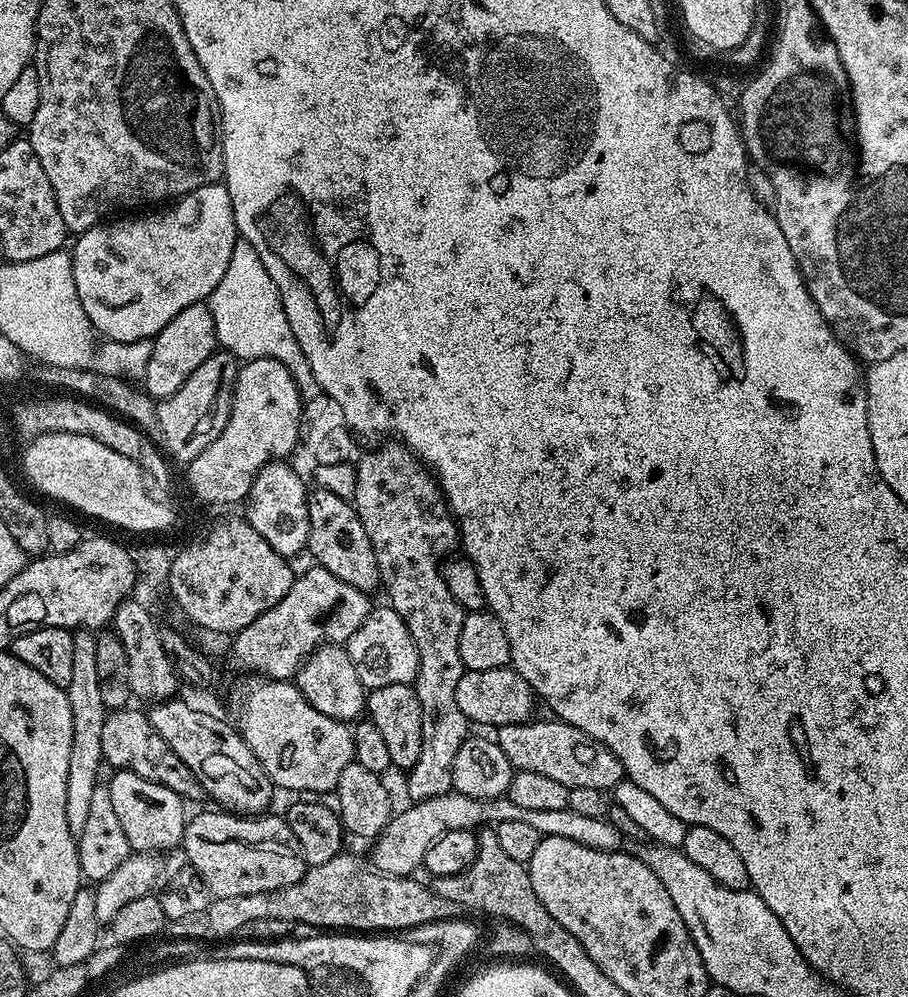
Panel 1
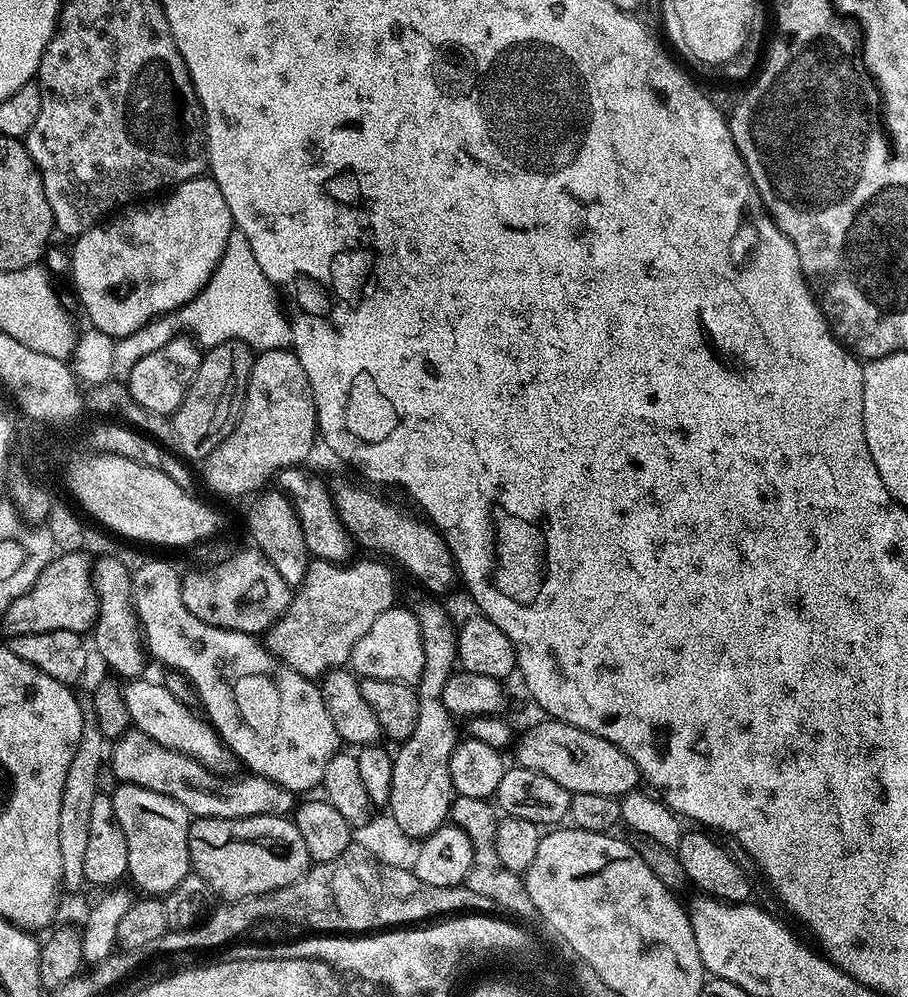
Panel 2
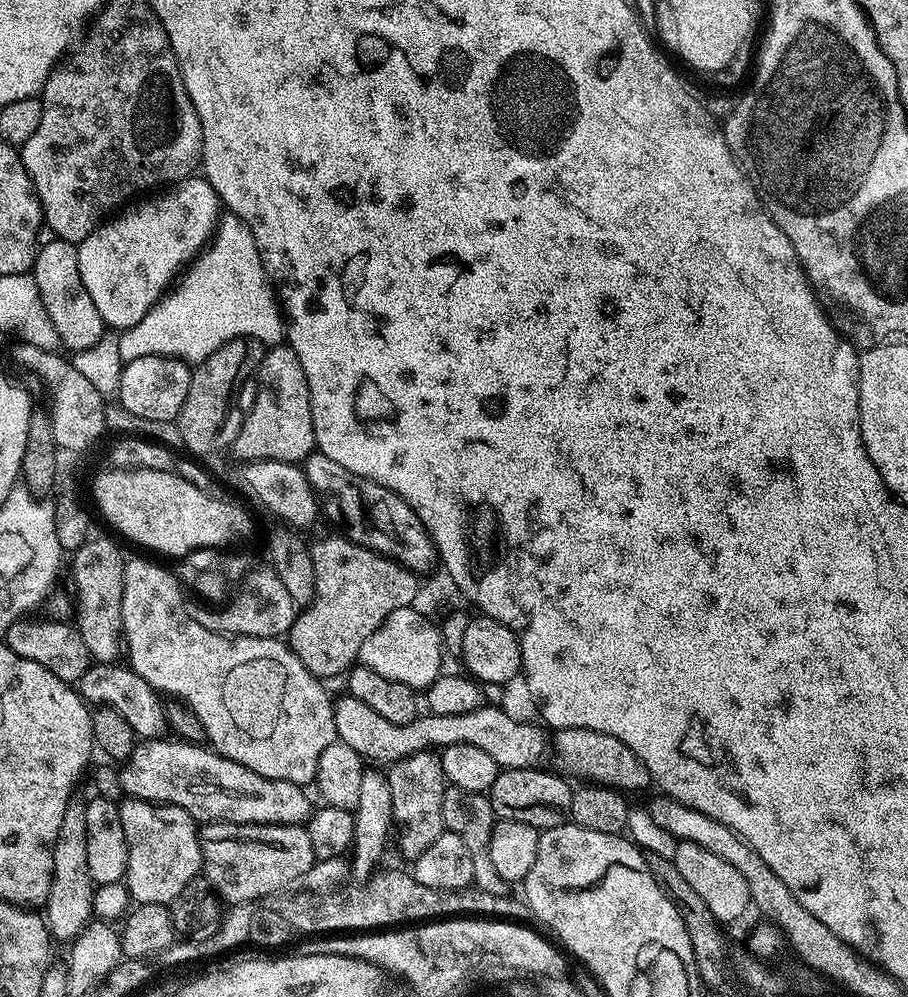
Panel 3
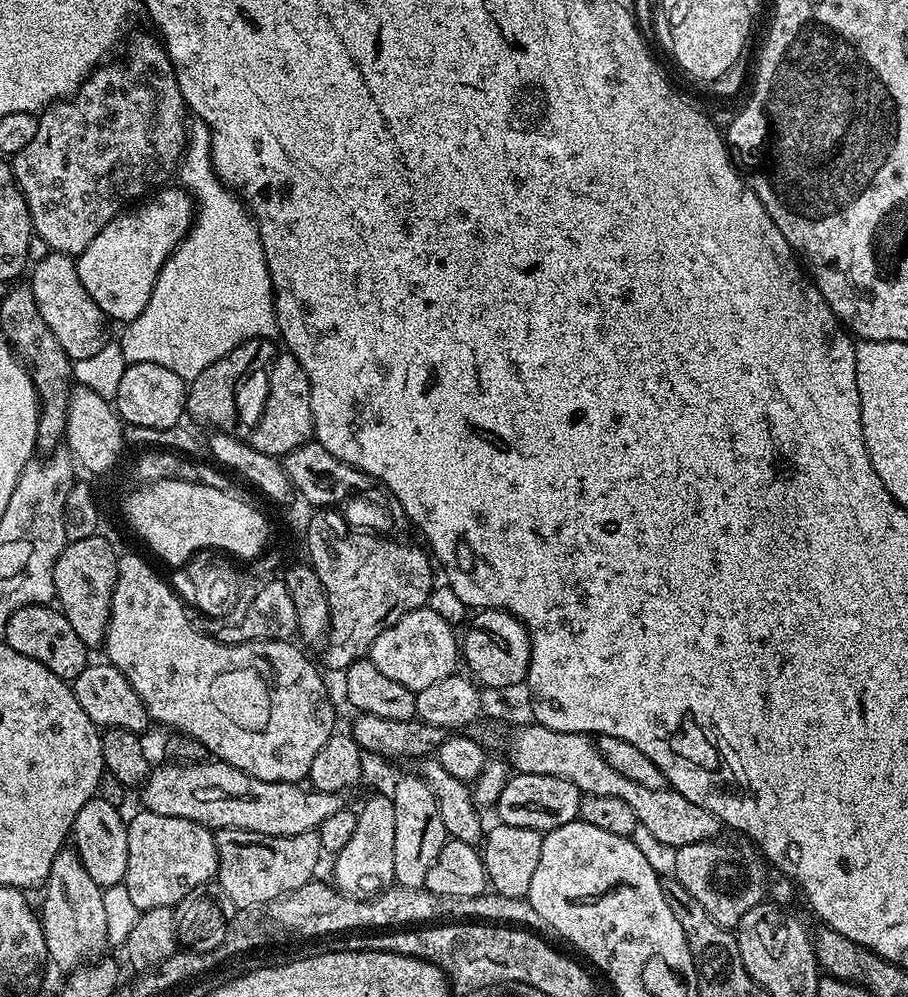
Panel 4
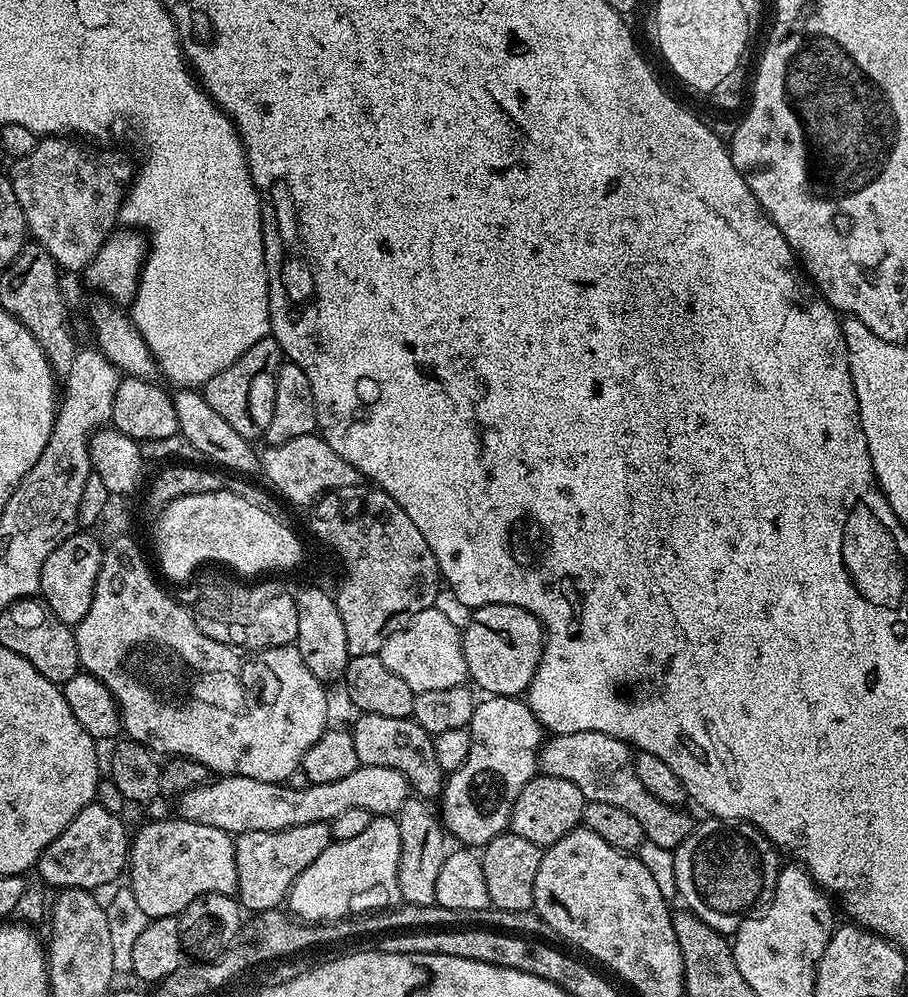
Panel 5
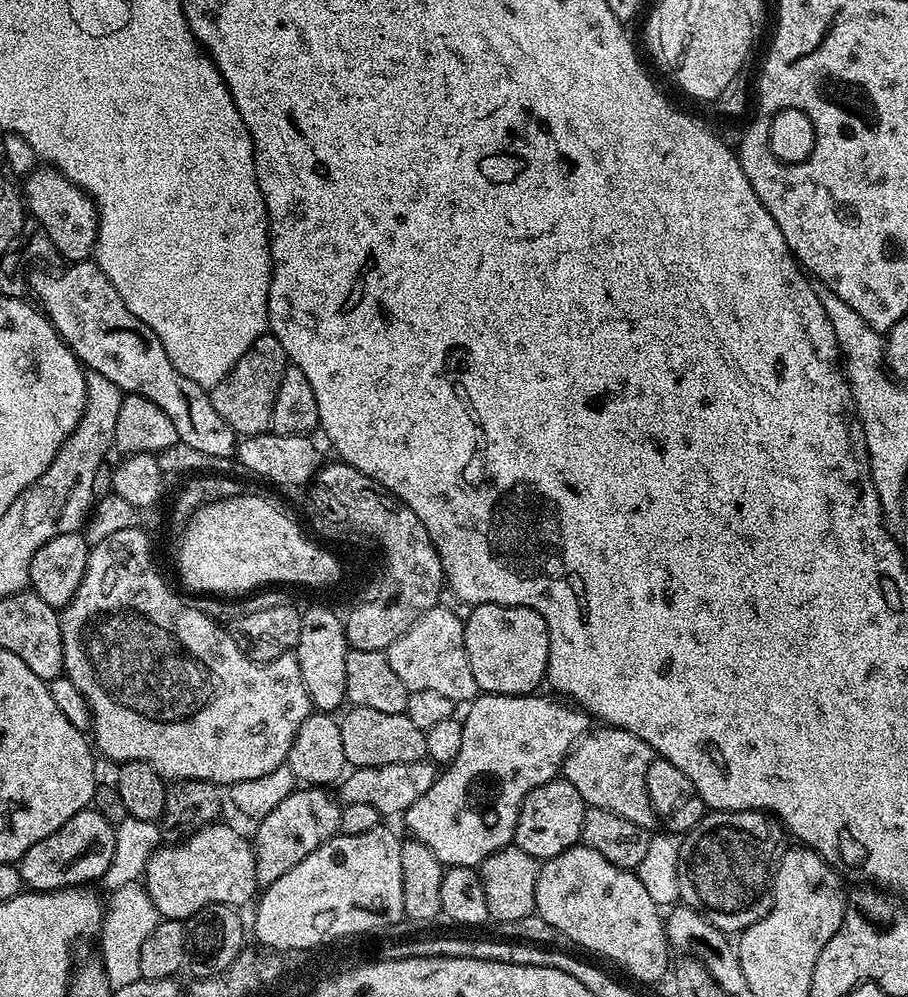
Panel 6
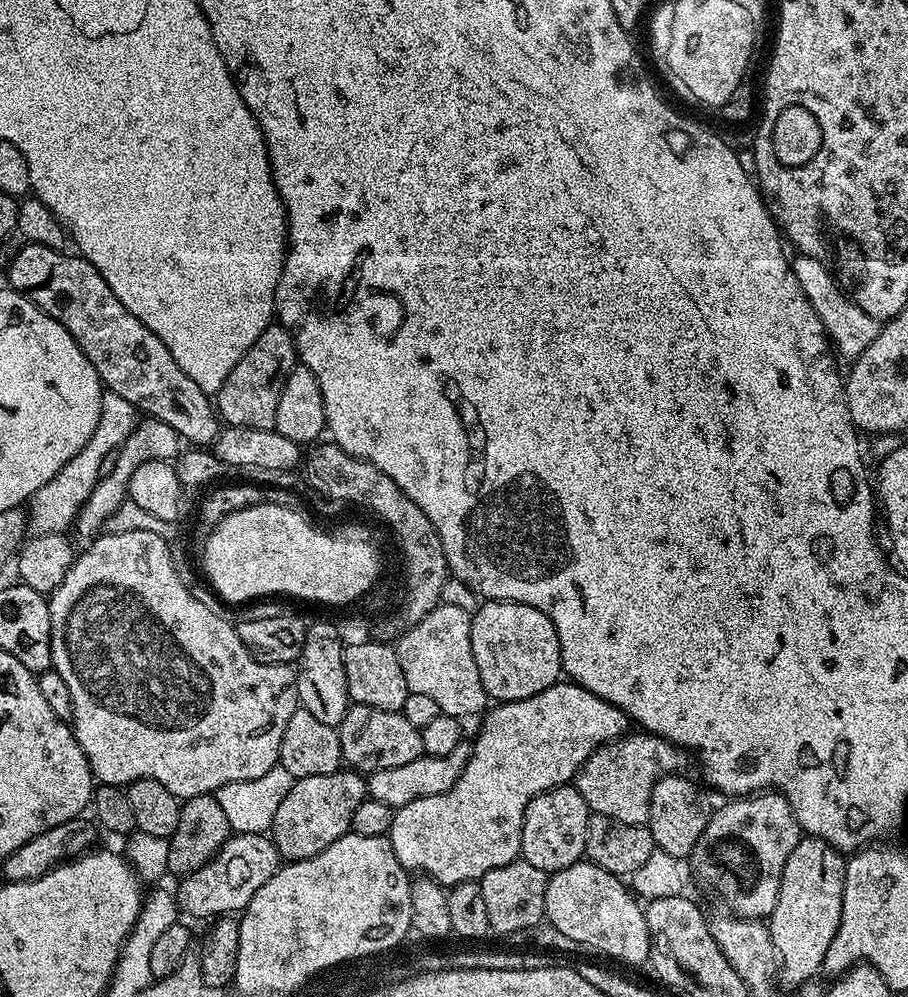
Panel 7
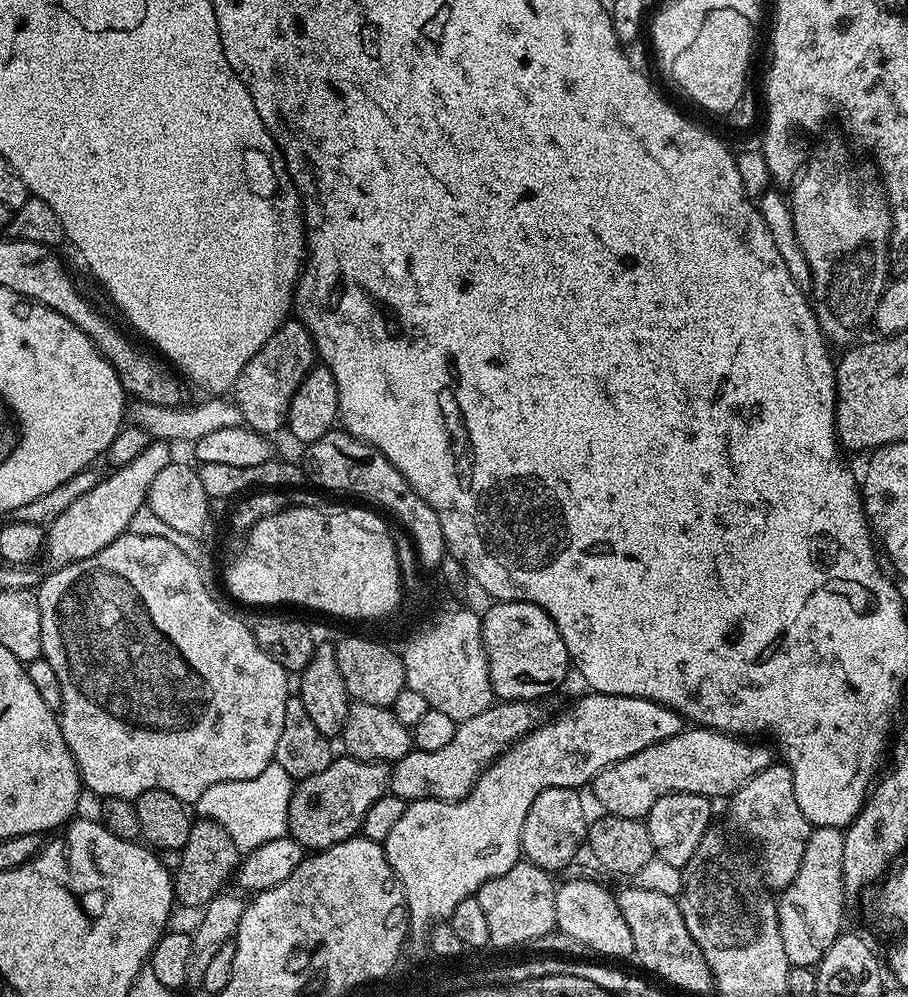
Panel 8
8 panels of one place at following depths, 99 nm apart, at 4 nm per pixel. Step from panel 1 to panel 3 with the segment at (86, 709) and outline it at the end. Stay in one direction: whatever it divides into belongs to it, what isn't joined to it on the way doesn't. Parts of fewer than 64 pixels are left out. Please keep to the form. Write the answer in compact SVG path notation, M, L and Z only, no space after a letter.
M73 798L66 806L58 838L52 847L52 885L46 901L48 931L57 941L71 942L93 919L92 893L94 885L90 866L86 866L86 803Z

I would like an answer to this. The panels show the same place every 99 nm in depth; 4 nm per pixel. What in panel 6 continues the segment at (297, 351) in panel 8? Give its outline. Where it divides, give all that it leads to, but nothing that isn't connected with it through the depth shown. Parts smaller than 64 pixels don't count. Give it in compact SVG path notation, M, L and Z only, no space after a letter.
M271 334L260 336L238 358L238 362L212 389L210 395L214 410L236 431L237 437L262 436L272 432L272 411L276 401L276 392L280 388L280 379L290 361L282 350L282 342Z

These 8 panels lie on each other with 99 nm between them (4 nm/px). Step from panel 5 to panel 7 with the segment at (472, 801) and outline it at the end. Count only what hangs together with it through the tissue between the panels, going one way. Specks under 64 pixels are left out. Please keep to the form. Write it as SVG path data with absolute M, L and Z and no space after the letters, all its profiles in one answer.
M558 682L530 698L506 700L495 707L483 717L484 725L476 736L476 744L471 745L472 753L458 782L454 782L450 790L434 794L434 798L418 798L418 802L410 802L392 814L387 837L398 862L413 873L429 876L445 886L467 880L479 882L490 870L517 859L520 856L522 818L528 803L546 790L575 781L576 772L594 750L611 740L620 739L630 728L628 716L618 710L618 706L571 682Z

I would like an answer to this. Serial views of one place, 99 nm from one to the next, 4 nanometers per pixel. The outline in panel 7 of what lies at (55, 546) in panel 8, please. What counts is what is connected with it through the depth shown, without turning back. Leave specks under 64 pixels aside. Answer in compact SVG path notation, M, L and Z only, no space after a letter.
M144 418L137 423L136 428L126 438L124 445L116 452L116 465L111 474L100 477L100 481L94 486L90 498L82 506L82 510L76 516L74 532L87 538L95 538L101 535L102 529L107 525L108 519L122 506L125 500L129 499L128 483L131 475L138 470L138 466L155 460L175 461L182 451L180 435L166 422L155 418Z

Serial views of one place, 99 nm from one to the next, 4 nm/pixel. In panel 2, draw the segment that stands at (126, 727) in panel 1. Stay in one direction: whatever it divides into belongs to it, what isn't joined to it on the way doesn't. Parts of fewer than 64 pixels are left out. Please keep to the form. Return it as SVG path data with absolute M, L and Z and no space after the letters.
M123 732L111 745L110 763L117 781L166 794L196 818L209 816L237 820L247 816L288 816L294 808L293 793L274 782L251 774L245 775L245 780L217 776L196 760L154 742L154 738L145 732Z

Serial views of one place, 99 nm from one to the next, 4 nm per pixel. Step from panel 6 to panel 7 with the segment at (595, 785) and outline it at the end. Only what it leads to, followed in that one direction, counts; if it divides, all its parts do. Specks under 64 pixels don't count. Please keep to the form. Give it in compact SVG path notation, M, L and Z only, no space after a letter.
M643 730L634 732L594 750L576 772L574 787L582 794L589 813L627 824L647 825L654 782L669 774L683 773L690 756L680 745L671 744L666 738Z

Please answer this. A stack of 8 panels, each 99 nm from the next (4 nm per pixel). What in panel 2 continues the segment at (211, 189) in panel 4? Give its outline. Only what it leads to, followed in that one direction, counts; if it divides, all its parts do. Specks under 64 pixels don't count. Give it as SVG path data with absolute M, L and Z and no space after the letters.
M239 230L232 231L224 256L218 262L214 274L191 302L167 316L153 320L151 324L134 330L134 334L121 336L116 340L115 375L120 378L128 377L130 370L134 370L134 366L142 362L146 354L154 354L154 350L171 340L181 329L191 333L204 350L227 340L241 340L253 350L288 348L291 345L292 326L282 307L278 289L270 282L270 278L266 278L266 274L262 274L262 266L258 266L258 258L254 258L254 250L250 250L246 234Z

